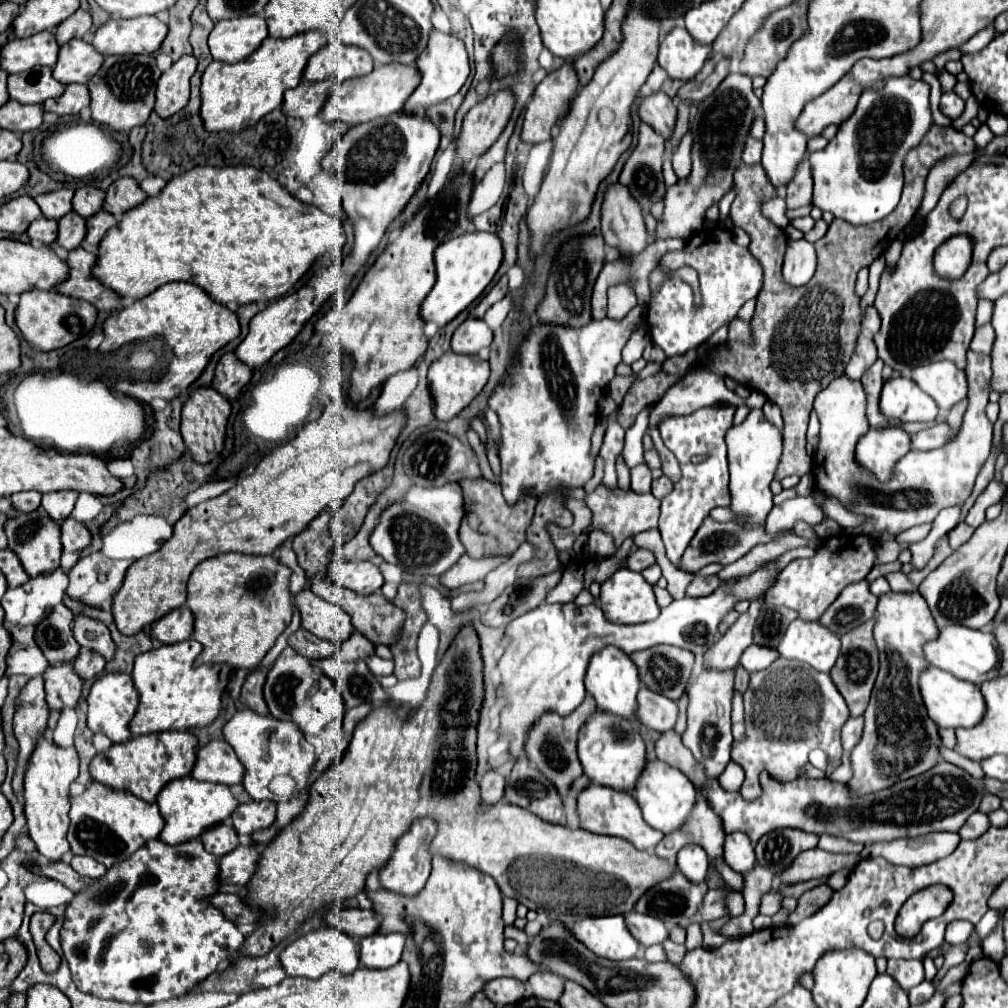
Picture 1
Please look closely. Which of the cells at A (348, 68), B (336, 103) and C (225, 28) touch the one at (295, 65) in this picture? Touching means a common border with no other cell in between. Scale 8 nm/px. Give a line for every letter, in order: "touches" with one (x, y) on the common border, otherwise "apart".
A: touches (313, 54)
B: apart
C: touches (245, 58)

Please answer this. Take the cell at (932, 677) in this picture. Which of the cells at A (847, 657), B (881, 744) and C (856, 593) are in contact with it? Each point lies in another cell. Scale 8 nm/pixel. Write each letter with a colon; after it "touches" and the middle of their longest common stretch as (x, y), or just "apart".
A: apart
B: touches (923, 700)
C: apart

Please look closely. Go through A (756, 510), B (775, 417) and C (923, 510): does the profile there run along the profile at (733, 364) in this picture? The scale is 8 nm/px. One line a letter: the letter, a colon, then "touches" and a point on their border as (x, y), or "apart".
A: touches (781, 453)
B: touches (780, 411)
C: touches (823, 388)

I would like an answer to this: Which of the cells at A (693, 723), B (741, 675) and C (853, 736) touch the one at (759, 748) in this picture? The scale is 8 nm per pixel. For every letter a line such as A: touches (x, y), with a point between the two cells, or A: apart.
A: touches (731, 750)
B: touches (748, 684)
C: touches (840, 734)

